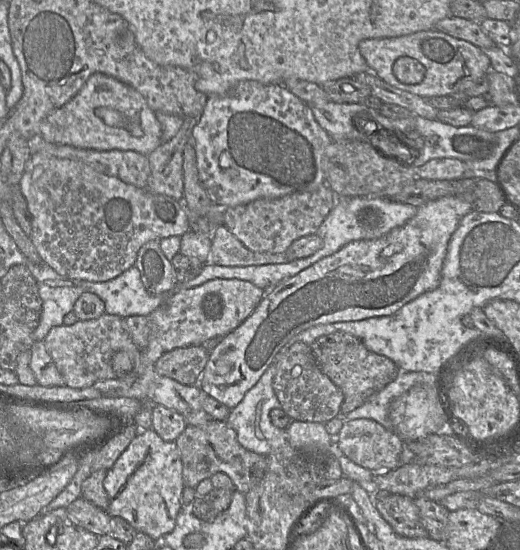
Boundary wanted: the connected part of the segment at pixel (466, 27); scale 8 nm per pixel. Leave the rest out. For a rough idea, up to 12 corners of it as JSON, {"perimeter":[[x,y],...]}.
{"perimeter":[[446,17],[434,29],[468,41],[480,49],[496,45],[479,24]]}

